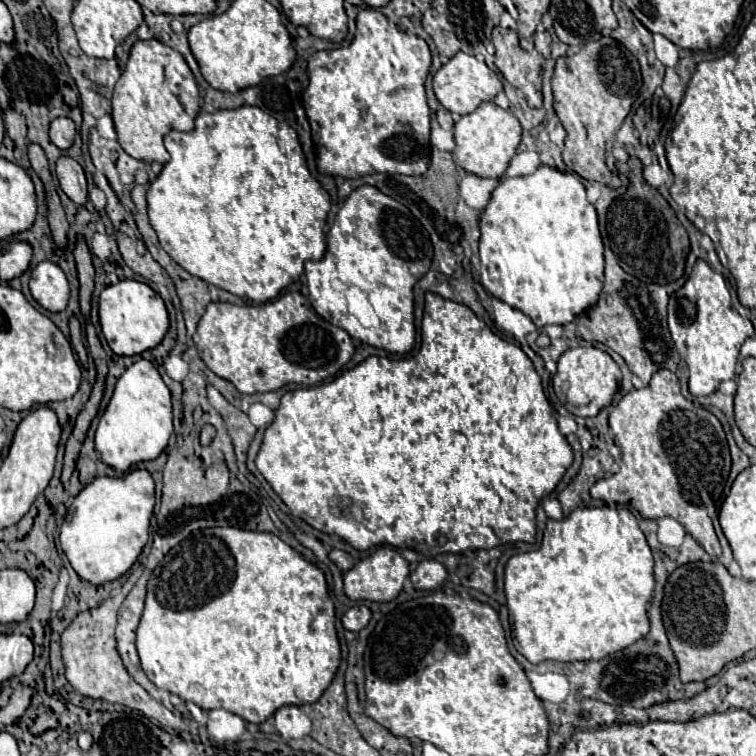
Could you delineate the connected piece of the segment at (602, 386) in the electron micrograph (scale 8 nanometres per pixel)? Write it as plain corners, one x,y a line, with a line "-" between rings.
579,346
567,350
557,362
557,374
553,376
553,390
559,402
573,414
573,416
595,416
599,410
607,408
613,402
613,396
619,388
621,370
615,360
595,346

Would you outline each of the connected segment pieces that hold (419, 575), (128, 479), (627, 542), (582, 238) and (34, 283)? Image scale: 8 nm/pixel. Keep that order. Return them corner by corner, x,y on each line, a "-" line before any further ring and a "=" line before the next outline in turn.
423,560
411,574
411,582
417,590
437,590
447,578
447,570
437,560
=
137,468
121,478
101,476
87,484
75,496
59,530
59,544
75,572
93,584
105,584
123,576
149,540
153,506
155,482
147,470
=
579,508
563,520
549,520
541,548
513,556
505,566
505,596
517,650
531,662
589,662
625,650
651,628
647,604
653,596
653,554
637,518
627,508
=
539,166
537,172
529,174
529,176
519,176
519,178
505,178
501,180
501,184
493,190
493,196
487,204
487,208
481,214
481,240
479,240
479,256
481,256
481,284
499,300
503,300
505,304
521,310
523,314
527,314
533,324
537,328
543,328
547,324
559,324
565,326
573,320
573,316
589,310
591,306
595,306
595,302
599,300
599,294
603,290
603,240
601,240
601,232
599,232
599,222
597,222
597,210
595,206
587,200
585,194
585,186
569,172
559,172
557,168
551,166
=
51,260
37,264
29,282
33,298
49,312
61,312
69,302
69,282
65,272

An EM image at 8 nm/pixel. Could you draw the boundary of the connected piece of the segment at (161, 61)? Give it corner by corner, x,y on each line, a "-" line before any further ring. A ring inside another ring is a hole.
139,40
131,48
129,62
115,84
113,122
121,148
143,162
169,162
163,146
165,134
171,130
193,130
199,114
199,88
183,56
159,40

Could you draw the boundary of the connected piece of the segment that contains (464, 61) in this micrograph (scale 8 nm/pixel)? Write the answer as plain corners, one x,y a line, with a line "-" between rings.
459,52
433,76
433,90
439,102
449,112
465,116
471,114
481,102
491,102
503,90
503,82
485,62
479,62
475,56

